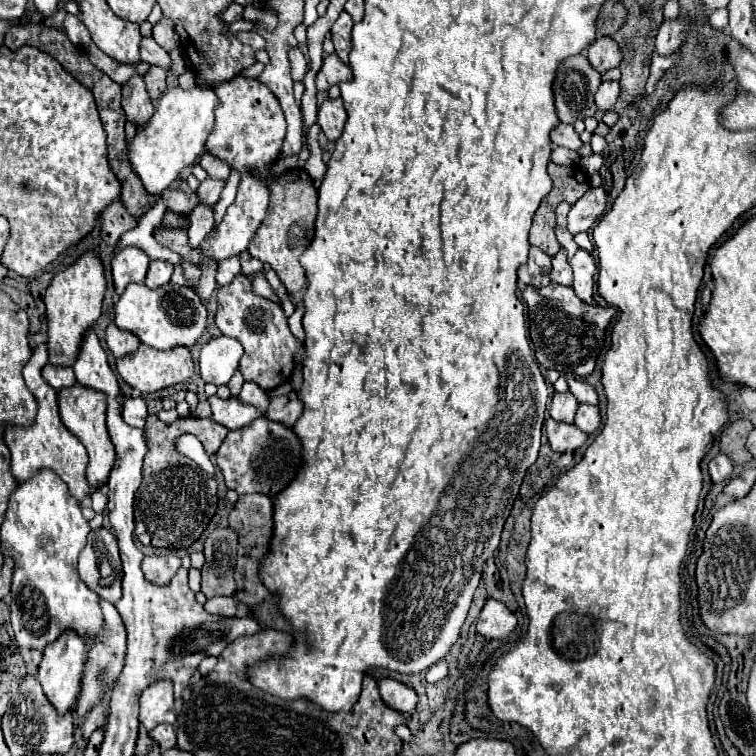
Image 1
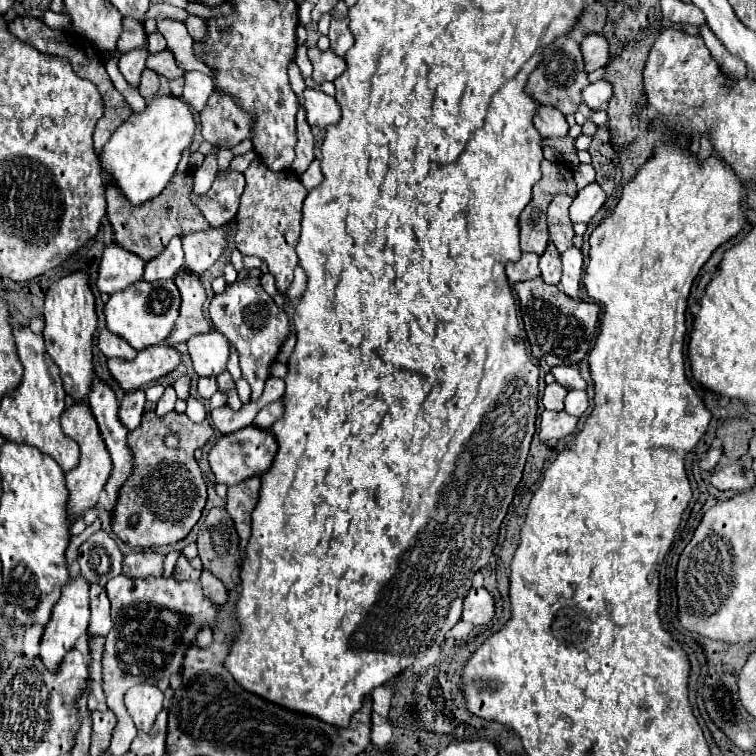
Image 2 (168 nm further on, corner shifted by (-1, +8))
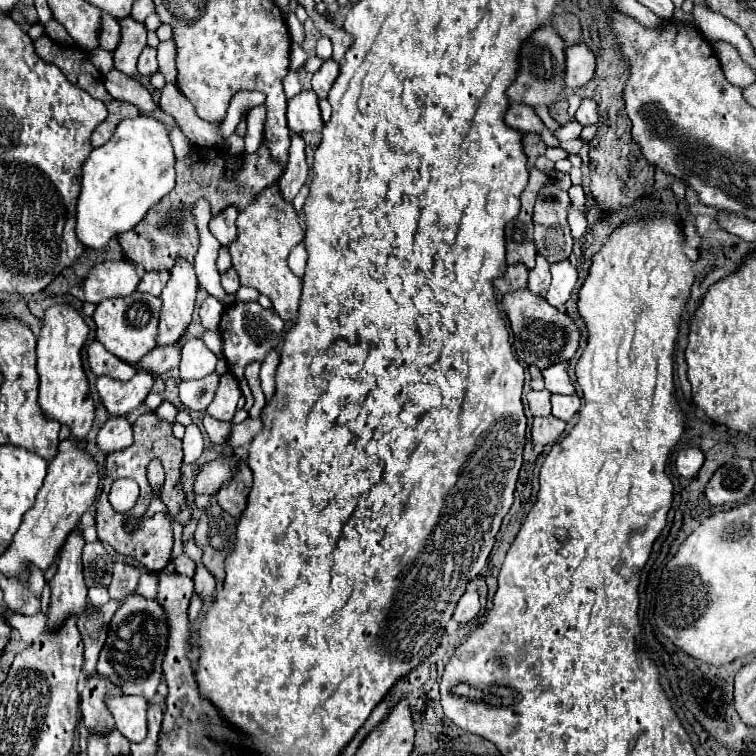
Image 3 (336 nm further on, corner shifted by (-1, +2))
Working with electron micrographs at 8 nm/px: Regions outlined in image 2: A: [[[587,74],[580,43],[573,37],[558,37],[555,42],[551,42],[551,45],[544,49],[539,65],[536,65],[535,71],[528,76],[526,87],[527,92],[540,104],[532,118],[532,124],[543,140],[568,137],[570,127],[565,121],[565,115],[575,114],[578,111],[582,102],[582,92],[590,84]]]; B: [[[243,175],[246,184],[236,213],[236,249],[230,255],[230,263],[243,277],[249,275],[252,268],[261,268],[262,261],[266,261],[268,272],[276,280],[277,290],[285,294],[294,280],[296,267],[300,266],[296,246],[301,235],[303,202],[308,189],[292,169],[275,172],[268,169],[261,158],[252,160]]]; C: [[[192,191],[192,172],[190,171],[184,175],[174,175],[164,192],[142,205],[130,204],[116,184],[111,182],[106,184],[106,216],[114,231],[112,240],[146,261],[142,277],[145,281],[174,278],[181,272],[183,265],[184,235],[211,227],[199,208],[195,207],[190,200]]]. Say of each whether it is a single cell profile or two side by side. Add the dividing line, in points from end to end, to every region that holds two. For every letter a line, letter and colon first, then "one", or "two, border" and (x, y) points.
A: two, border (540, 105), (548, 104), (565, 114)
B: two, border (236, 249), (246, 255), (257, 256), (262, 260)
C: two, border (183, 236), (176, 235), (159, 254), (146, 262)

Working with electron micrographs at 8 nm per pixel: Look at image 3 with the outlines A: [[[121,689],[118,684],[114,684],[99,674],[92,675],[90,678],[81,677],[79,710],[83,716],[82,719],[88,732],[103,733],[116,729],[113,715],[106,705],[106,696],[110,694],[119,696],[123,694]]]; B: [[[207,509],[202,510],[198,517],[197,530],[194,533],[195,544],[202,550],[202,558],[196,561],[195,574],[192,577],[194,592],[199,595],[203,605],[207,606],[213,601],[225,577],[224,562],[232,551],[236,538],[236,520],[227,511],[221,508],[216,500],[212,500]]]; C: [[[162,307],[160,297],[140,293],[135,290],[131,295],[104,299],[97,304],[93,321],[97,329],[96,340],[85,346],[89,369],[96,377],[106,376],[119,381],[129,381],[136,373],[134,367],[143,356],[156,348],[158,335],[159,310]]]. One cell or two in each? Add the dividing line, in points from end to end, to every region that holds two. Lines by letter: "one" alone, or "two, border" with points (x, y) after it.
A: one
B: two, border (199, 560), (214, 578), (217, 588)
C: two, border (95, 340), (112, 354), (133, 366)

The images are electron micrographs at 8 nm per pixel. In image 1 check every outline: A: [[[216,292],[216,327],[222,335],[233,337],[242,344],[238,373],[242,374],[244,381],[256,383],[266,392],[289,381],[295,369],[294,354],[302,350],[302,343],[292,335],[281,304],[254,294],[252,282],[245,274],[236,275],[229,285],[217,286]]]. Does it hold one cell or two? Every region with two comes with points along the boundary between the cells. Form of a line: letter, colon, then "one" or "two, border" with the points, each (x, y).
A: one

